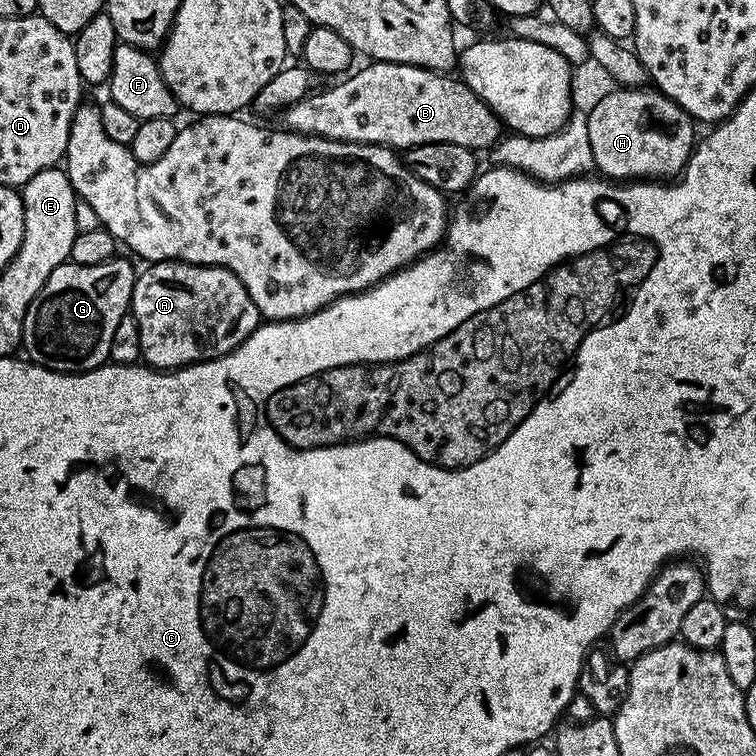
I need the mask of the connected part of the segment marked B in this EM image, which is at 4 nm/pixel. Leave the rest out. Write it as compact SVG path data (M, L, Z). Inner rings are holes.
M384 59L365 64L368 64L365 68L357 67L336 82L341 84L325 92L313 91L297 104L284 109L283 127L290 132L301 132L304 136L382 144L393 150L442 142L473 150L487 150L500 139L500 120L492 113L490 106L478 98L478 94L464 85L463 80L451 80L451 75L433 72L431 68L395 64Z

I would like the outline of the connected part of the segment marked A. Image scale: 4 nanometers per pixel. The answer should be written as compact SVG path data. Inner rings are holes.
M158 260L147 265L145 272L141 271L136 278L136 285L132 291L132 306L130 315L137 322L138 330L141 334L141 352L143 363L161 370L171 370L174 368L185 368L187 364L197 364L203 360L216 360L220 356L230 354L241 344L246 338L250 338L250 334L262 323L262 317L258 306L254 306L254 298L250 298L250 294L246 290L246 286L242 286L242 282L238 282L238 278L230 270L209 266L207 264L187 264L181 260Z

